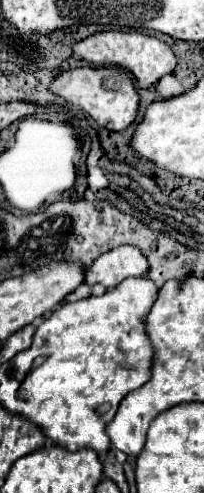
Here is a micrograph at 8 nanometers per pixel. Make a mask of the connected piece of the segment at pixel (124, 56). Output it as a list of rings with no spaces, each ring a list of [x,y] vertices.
[[[121,31],[95,33],[95,35],[75,43],[73,51],[77,55],[81,55],[85,61],[93,63],[93,65],[115,65],[115,67],[131,71],[137,77],[139,87],[143,87],[143,89],[147,89],[153,83],[157,83],[163,75],[173,73],[173,69],[177,65],[175,53],[173,53],[173,49],[167,43],[159,41],[157,37],[135,33],[135,31],[131,31],[131,33],[121,33]]]

